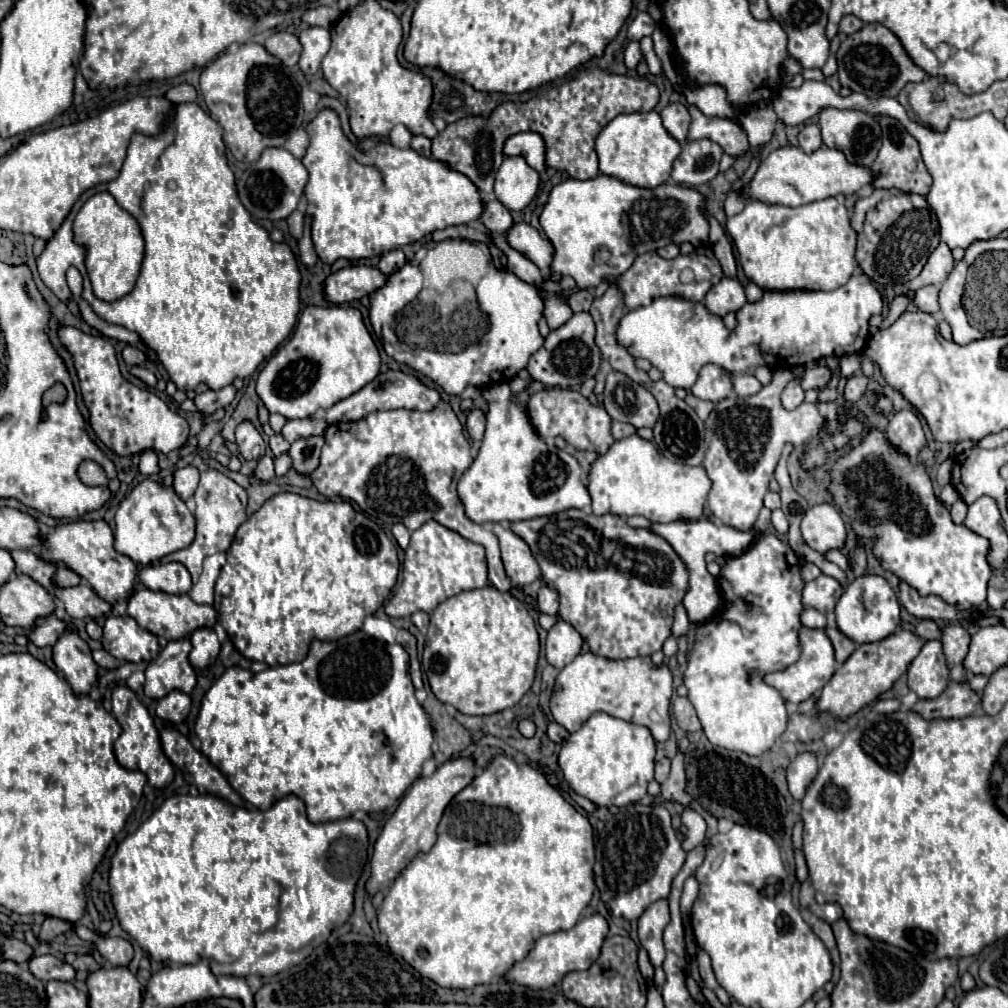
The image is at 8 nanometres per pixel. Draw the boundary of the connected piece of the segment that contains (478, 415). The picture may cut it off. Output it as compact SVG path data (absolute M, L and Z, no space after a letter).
M472 408L468 412L468 420L466 420L466 430L472 436L472 440L482 440L484 428L486 428L486 414L478 408Z

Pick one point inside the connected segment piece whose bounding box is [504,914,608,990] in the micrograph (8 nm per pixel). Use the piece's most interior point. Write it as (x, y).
(554, 955)

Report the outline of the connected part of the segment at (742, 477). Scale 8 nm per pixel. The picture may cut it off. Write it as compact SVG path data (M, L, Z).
M776 370L772 374L772 382L758 394L748 398L728 396L726 400L718 402L708 416L708 450L702 464L712 480L708 508L724 526L752 530L762 508L762 498L768 492L768 482L782 456L784 444L792 442L794 446L800 446L816 438L824 428L824 418L820 416L816 404L804 402L790 412L780 404L780 392L790 382L790 378L790 370Z

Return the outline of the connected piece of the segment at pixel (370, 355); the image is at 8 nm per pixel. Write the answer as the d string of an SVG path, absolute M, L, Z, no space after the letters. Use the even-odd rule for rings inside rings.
M308 306L294 330L294 334L288 338L286 344L282 344L264 364L258 382L256 392L266 404L270 414L282 414L288 420L294 418L308 418L318 408L330 408L336 402L352 396L360 388L364 388L368 382L372 382L380 372L380 354L378 348L364 326L362 314L356 308L342 308L342 306Z

